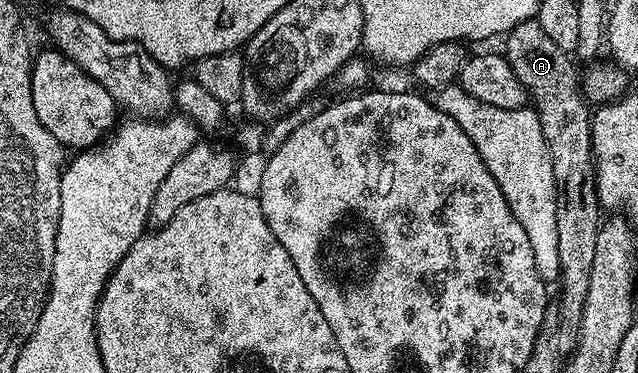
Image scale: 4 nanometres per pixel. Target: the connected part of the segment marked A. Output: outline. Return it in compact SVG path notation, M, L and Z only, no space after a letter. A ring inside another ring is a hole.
M535 18L525 20L517 24L505 35L507 43L501 47L507 63L513 68L513 72L523 87L527 89L533 109L541 124L543 139L547 145L547 151L553 164L553 180L557 192L557 256L559 257L559 328L557 342L564 351L575 349L575 343L579 341L579 329L581 328L581 316L585 316L585 296L589 296L589 272L593 272L593 252L597 244L599 227L601 225L601 202L593 193L593 151L591 149L591 115L592 107L585 101L581 91L581 78L575 66L571 63L572 55L566 50L557 48L553 40L541 28L541 24Z

